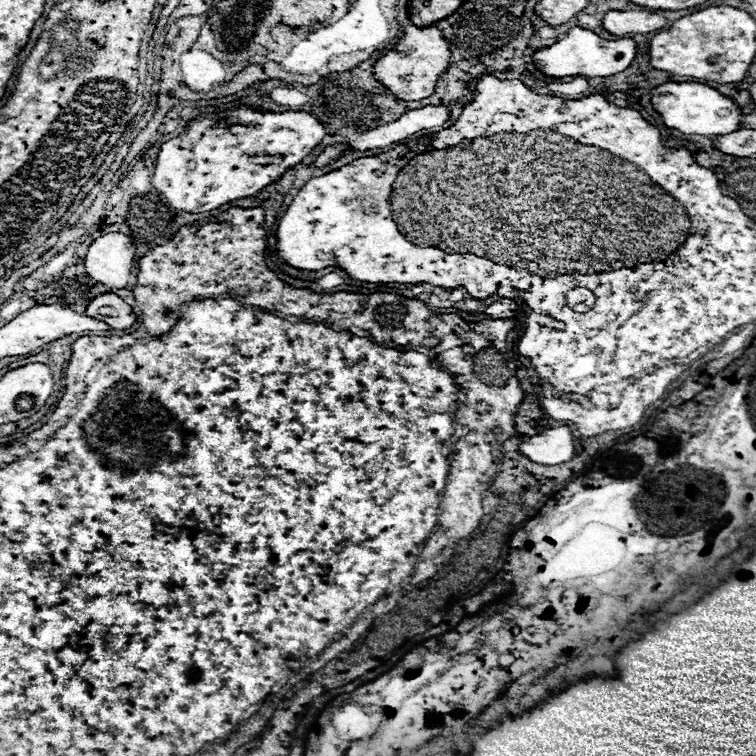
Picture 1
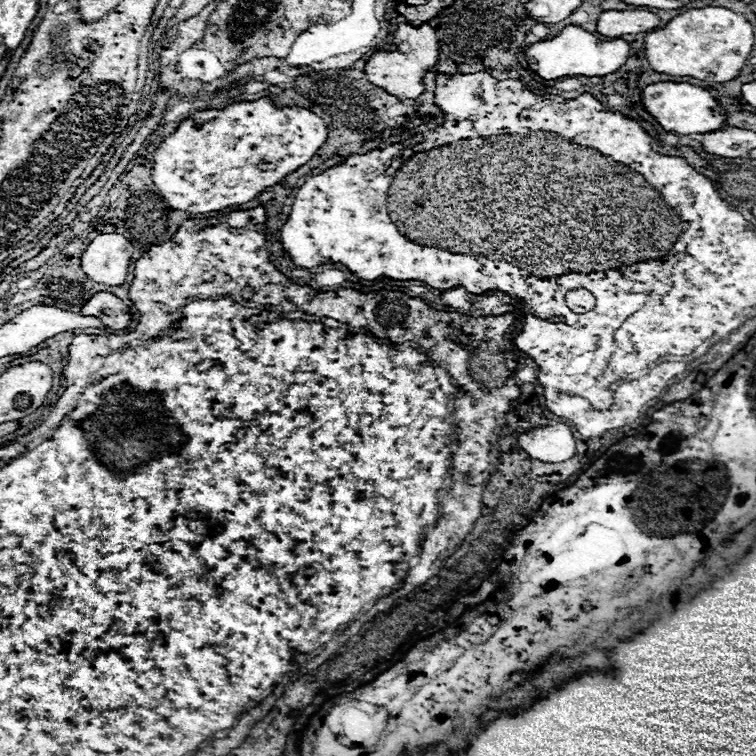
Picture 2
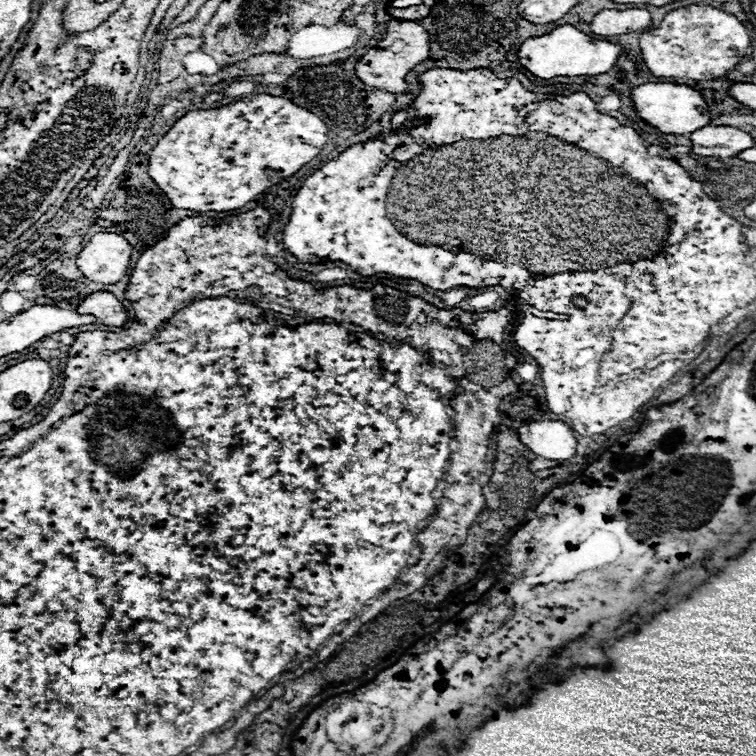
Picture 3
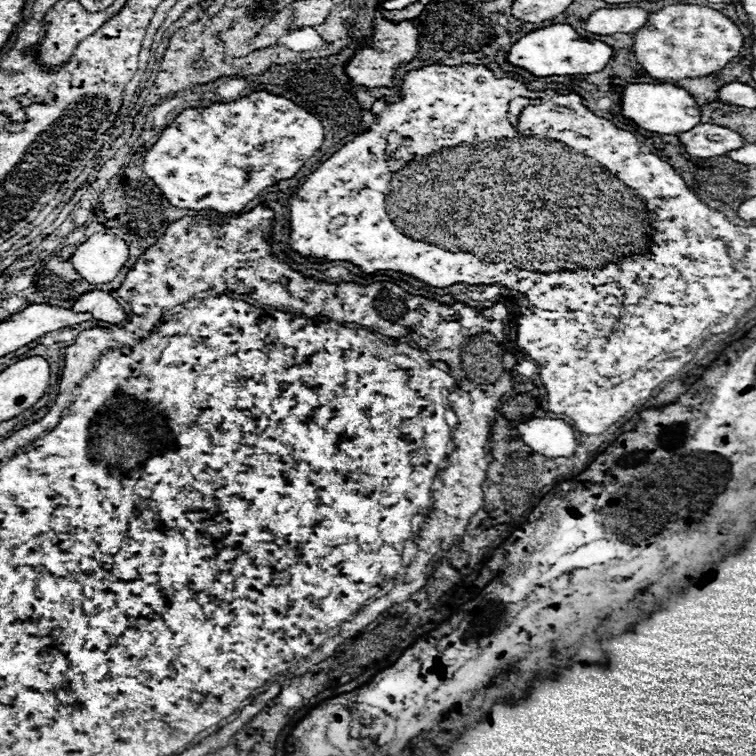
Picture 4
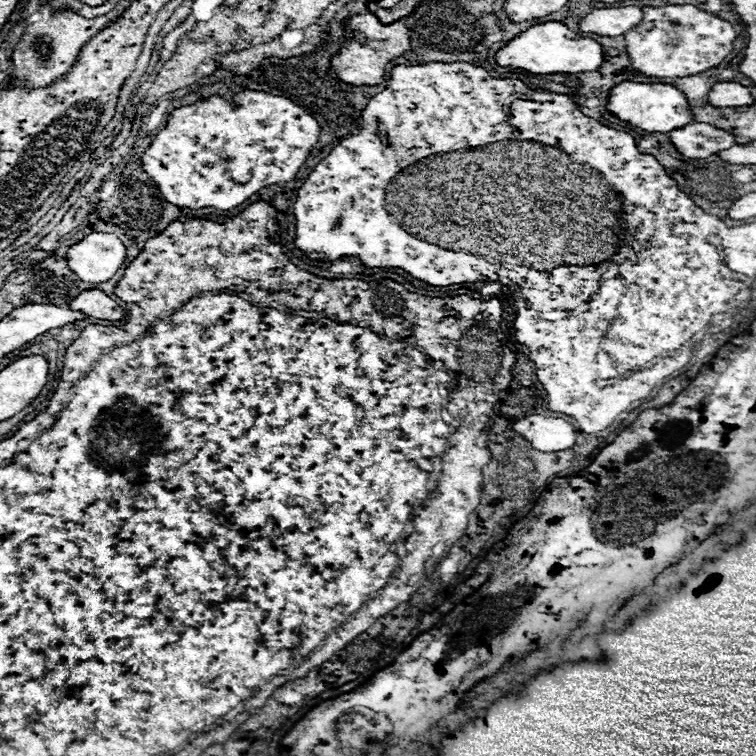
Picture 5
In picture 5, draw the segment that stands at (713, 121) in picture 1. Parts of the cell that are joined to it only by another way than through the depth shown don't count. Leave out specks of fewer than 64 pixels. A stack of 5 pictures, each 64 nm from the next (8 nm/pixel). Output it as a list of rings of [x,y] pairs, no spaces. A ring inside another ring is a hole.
[[[624,80],[608,92],[606,110],[610,114],[614,114],[616,118],[630,122],[630,124],[634,124],[646,132],[666,134],[674,128],[682,128],[684,124],[692,122],[692,112],[688,108],[688,100],[672,84],[642,84],[642,82]]]

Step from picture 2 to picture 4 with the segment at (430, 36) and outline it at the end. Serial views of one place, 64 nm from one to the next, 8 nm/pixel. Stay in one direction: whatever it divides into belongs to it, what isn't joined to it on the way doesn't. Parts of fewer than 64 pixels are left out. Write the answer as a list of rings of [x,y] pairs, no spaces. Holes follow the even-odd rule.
[[[380,16],[374,18],[374,32],[370,36],[370,42],[366,46],[360,44],[356,54],[344,64],[346,76],[368,88],[380,88],[380,86],[390,86],[394,80],[394,72],[402,62],[410,62],[418,54],[418,30],[406,20],[406,22],[388,22]],[[382,38],[388,38],[388,48],[382,50]]]

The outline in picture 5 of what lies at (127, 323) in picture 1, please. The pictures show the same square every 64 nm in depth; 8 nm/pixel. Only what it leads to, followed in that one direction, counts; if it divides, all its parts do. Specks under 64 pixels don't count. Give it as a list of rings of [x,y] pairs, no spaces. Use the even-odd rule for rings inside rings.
[[[102,290],[80,292],[70,302],[70,308],[76,308],[90,318],[100,318],[100,320],[110,320],[110,322],[116,322],[124,316],[122,308],[110,296],[106,296]]]

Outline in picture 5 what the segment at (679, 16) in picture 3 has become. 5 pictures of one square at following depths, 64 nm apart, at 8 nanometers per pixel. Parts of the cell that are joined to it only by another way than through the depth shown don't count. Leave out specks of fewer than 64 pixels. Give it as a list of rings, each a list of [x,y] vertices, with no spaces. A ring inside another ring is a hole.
[[[692,4],[660,8],[644,6],[642,22],[628,34],[624,34],[626,52],[632,62],[632,68],[644,76],[658,78],[684,78],[718,66],[724,56],[732,52],[734,38],[736,32],[730,22],[714,14],[706,14]]]

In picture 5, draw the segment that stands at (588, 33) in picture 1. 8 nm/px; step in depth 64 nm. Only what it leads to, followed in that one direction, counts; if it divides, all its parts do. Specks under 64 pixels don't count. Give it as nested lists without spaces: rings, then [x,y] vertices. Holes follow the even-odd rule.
[[[542,22],[530,26],[508,44],[504,44],[496,52],[494,60],[498,66],[514,66],[532,74],[576,74],[596,70],[604,60],[604,52],[596,40],[580,38],[562,22]]]

